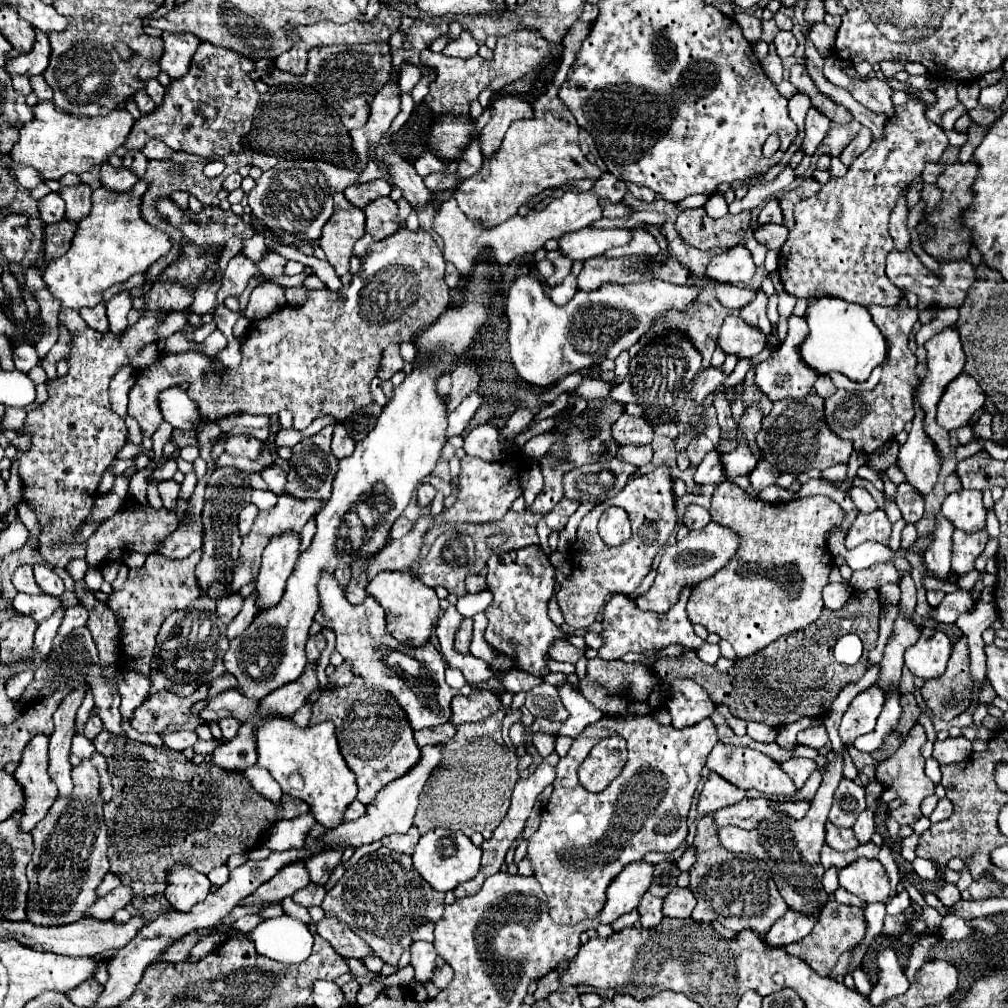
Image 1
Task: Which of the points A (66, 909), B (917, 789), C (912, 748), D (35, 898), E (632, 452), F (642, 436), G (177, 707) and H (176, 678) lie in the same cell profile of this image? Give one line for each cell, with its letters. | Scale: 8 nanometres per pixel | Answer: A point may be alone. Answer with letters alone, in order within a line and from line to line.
A D
B C
E
F
G
H

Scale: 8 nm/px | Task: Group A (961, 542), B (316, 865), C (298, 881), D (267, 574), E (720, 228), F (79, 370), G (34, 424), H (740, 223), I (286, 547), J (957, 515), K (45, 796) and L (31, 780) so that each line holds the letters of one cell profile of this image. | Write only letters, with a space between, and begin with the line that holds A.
A
B
C
D I
E H
F G
J
K L

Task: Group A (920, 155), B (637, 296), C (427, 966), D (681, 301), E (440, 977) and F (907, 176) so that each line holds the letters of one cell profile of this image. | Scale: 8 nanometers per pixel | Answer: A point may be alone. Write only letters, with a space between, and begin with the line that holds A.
A F
B D
C
E

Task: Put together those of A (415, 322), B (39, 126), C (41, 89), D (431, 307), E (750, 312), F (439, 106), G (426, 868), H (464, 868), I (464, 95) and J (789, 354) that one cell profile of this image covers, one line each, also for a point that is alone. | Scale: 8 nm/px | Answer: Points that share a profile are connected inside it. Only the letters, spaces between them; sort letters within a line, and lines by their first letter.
A D
B
C
E
F I
G H
J

